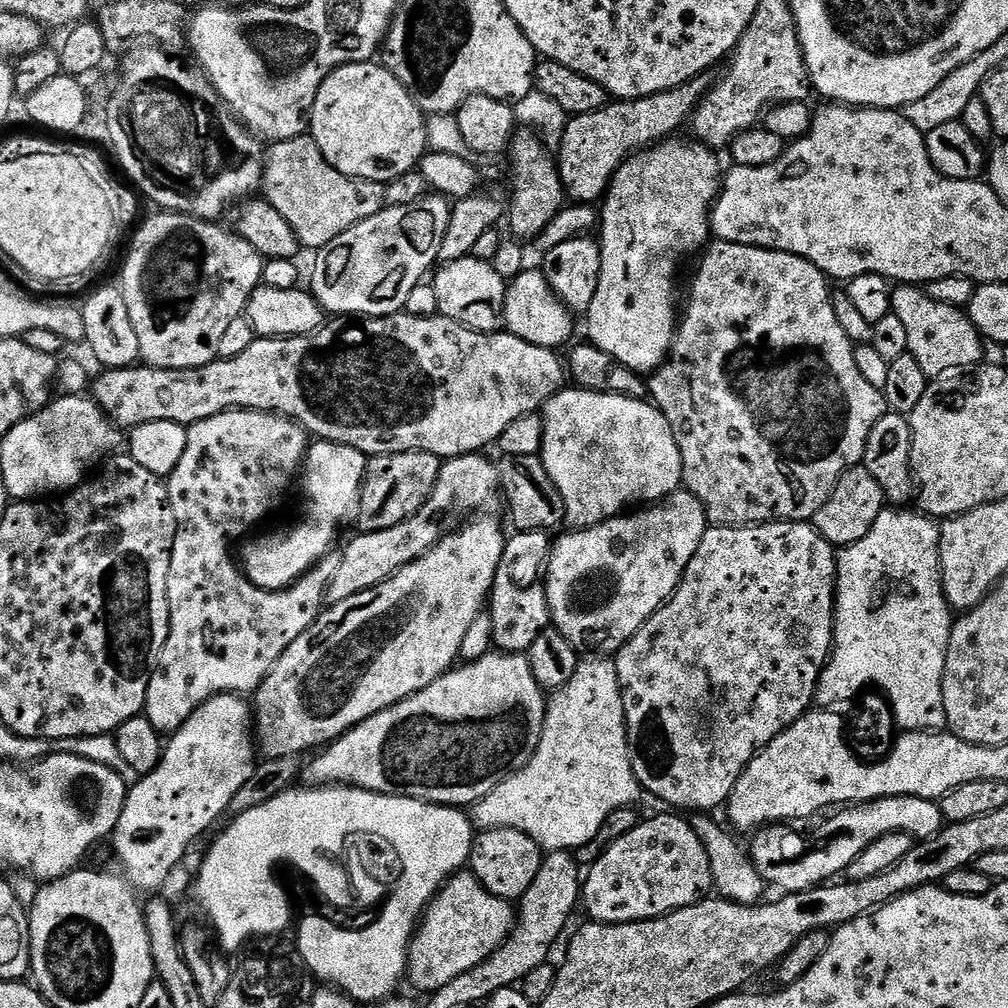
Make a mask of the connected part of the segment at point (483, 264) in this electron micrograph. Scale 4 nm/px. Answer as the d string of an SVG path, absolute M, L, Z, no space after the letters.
M463 256L461 260L455 260L441 267L441 272L435 273L431 281L434 286L434 294L438 294L438 313L441 316L450 318L462 326L466 326L475 332L498 332L504 328L504 303L506 302L506 290L508 284L494 270L491 262L486 260L477 260L475 256Z

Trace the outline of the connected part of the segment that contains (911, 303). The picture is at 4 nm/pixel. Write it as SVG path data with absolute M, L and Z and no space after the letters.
M910 284L893 287L892 312L898 314L898 319L906 329L908 353L918 361L918 366L922 366L922 370L928 377L943 378L955 373L957 370L971 370L985 359L985 341L982 339L980 331L972 325L972 320L968 316L967 311L963 308L946 306L944 302L934 302L923 287Z

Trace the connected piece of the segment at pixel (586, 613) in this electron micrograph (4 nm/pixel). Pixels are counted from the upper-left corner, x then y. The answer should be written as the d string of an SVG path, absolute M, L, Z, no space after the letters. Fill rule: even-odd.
M677 490L664 497L663 500L653 503L651 506L641 507L639 510L629 511L627 514L621 514L613 520L603 520L598 526L593 528L582 528L579 530L565 531L565 536L555 537L552 546L552 555L548 557L546 571L544 574L544 589L548 599L548 615L550 617L551 627L566 638L580 654L615 654L624 647L624 644L645 622L656 613L663 604L668 603L668 599L674 595L676 588L680 585L680 579L684 577L684 572L690 566L702 538L708 533L710 521L702 502L694 498L694 494L687 490Z

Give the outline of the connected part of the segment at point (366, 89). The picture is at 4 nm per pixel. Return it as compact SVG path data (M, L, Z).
M380 62L347 64L334 69L327 76L314 98L310 113L310 135L318 150L322 150L322 158L326 158L334 170L353 180L373 180L382 185L413 171L424 153L429 151L425 113L421 112L402 82L398 82L398 78L394 78L394 74L390 74L390 70Z

